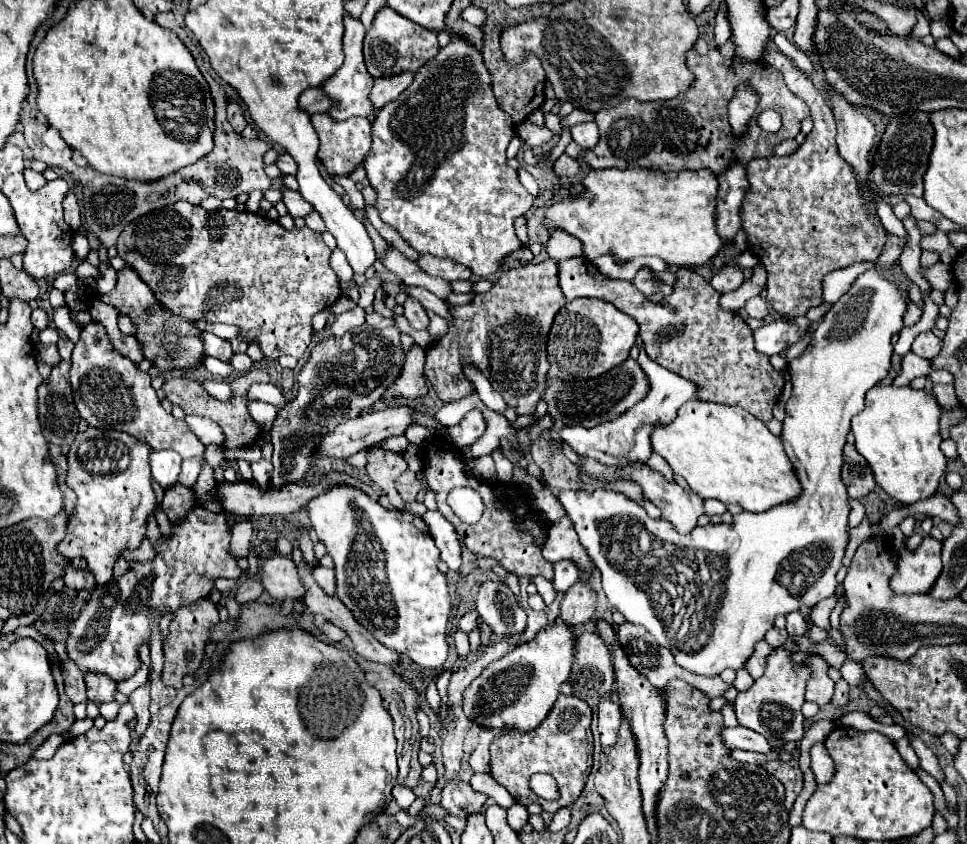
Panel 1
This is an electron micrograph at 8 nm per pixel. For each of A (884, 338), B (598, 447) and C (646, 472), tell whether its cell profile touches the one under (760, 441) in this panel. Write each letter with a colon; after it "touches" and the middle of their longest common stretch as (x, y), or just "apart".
A: touches (797, 477)
B: touches (667, 425)
C: touches (697, 493)

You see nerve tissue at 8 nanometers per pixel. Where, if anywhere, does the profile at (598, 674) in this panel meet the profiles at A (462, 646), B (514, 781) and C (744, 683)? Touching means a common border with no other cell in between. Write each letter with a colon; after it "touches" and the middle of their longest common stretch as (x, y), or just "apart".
A: apart
B: touches (578, 697)
C: apart

